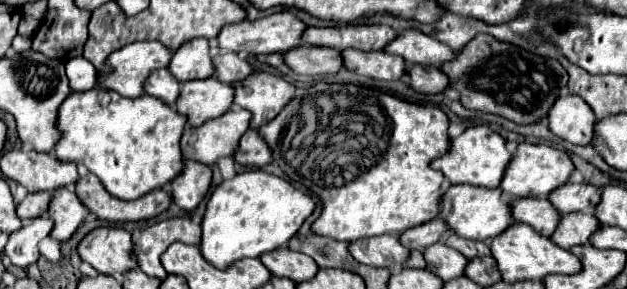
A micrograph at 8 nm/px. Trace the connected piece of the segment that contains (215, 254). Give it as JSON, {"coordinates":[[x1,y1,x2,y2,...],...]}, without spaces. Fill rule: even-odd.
{"coordinates":[[247,170,247,172,235,174,233,178,223,180,207,200,207,208,201,222,201,228,203,228,201,244,199,244,201,256,215,268,227,268,229,264,241,258,259,258,263,252,269,252,279,248,281,244,287,244,289,238,299,230,303,220,313,212,313,208,315,208,313,197,295,190,291,182,279,176,273,176,263,170]]}

